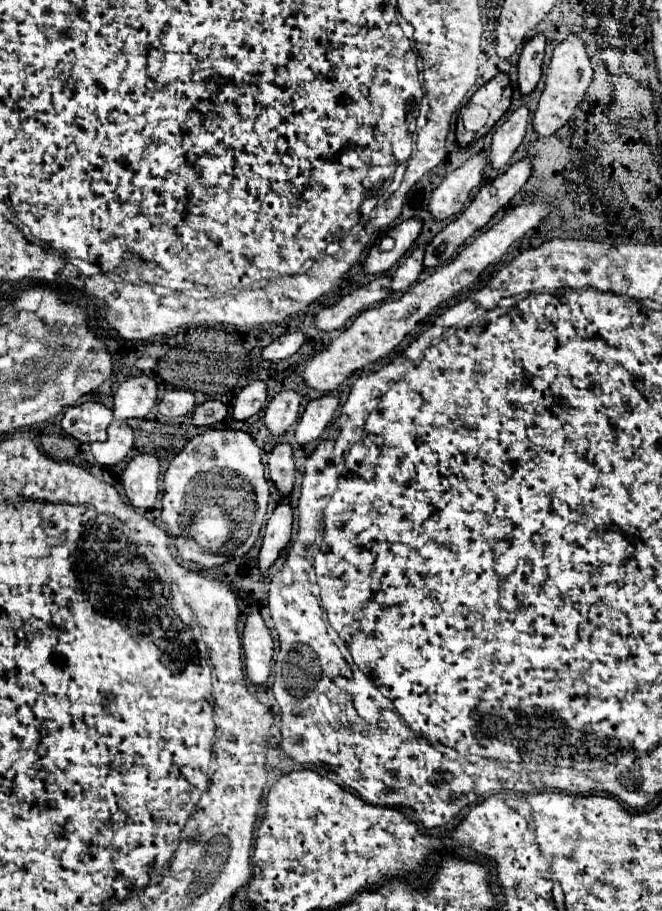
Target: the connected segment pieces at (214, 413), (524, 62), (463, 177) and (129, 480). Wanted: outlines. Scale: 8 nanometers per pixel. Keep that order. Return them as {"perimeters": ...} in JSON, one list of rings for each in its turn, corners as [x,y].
{"perimeters":[[[[205,401],[199,405],[193,413],[193,425],[217,425],[225,421],[227,417],[227,405],[221,401]]],[[[537,33],[529,41],[525,41],[521,55],[519,55],[519,89],[523,95],[531,93],[539,79],[541,79],[541,65],[543,65],[543,51],[545,51],[545,35]]],[[[485,155],[469,157],[459,169],[449,173],[443,183],[433,191],[429,209],[435,219],[447,219],[463,211],[465,203],[471,199],[473,189],[483,183],[489,159]]],[[[137,453],[129,459],[121,483],[133,507],[151,509],[159,493],[159,459],[149,453]]]]}

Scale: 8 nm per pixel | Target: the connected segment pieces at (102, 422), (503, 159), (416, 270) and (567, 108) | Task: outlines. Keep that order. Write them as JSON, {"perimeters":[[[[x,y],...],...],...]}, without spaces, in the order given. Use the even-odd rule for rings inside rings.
{"perimeters":[[[[87,401],[75,407],[69,407],[61,419],[61,427],[71,437],[81,443],[105,441],[107,427],[113,421],[113,411],[97,401]]],[[[519,107],[515,109],[505,123],[501,123],[493,133],[493,145],[491,145],[491,167],[495,169],[507,169],[513,151],[521,145],[525,127],[529,123],[529,109]]],[[[415,249],[415,251],[411,251],[409,257],[405,257],[399,263],[399,267],[393,275],[391,291],[405,291],[405,289],[409,289],[409,285],[419,281],[421,273],[423,273],[423,255],[425,255],[423,249]]],[[[571,33],[565,41],[561,41],[551,55],[551,63],[545,71],[545,89],[539,99],[539,107],[533,115],[533,127],[539,135],[551,135],[555,133],[561,125],[567,123],[567,119],[573,115],[577,103],[583,99],[585,89],[589,87],[593,77],[593,69],[587,57],[585,43],[579,35]]]]}

